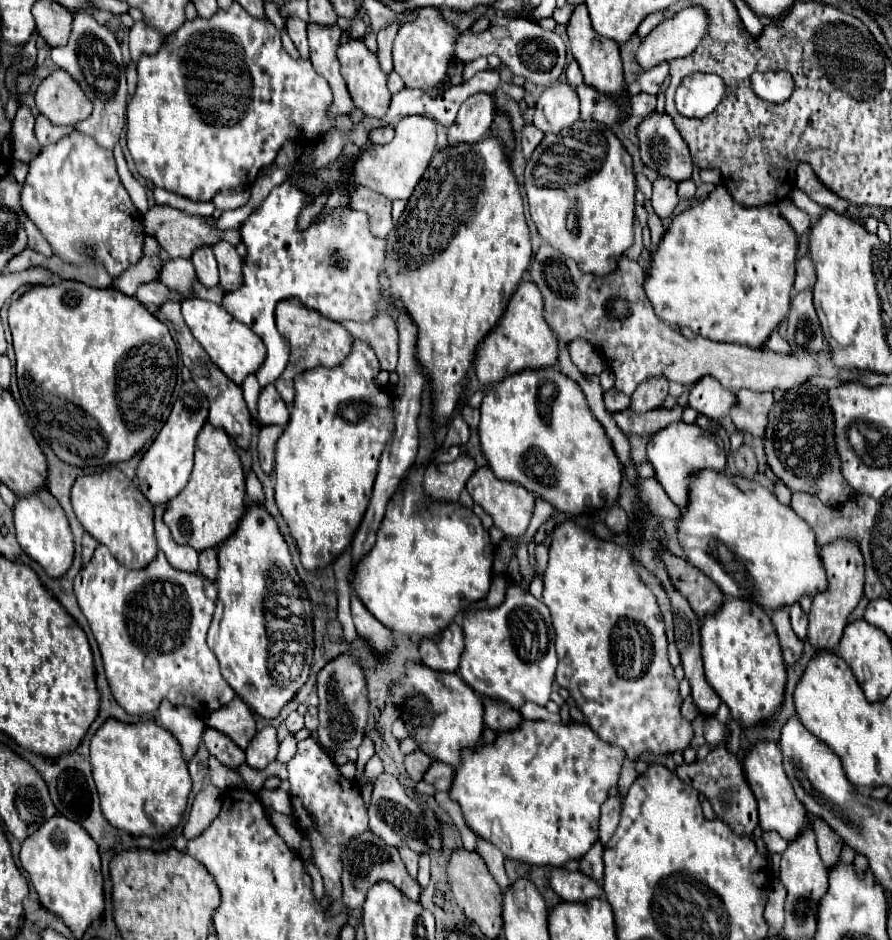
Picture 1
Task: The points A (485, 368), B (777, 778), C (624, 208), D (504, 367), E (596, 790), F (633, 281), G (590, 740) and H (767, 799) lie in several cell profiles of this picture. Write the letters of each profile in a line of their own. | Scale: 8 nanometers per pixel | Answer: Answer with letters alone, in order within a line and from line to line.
A D
B H
C
E G
F

